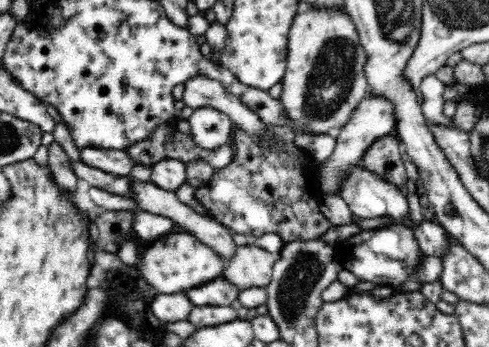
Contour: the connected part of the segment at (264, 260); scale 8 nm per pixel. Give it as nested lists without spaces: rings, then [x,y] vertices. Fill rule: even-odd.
[[[252,244],[238,247],[238,253],[225,261],[222,277],[241,290],[250,287],[265,288],[272,279],[272,270],[277,255]]]

